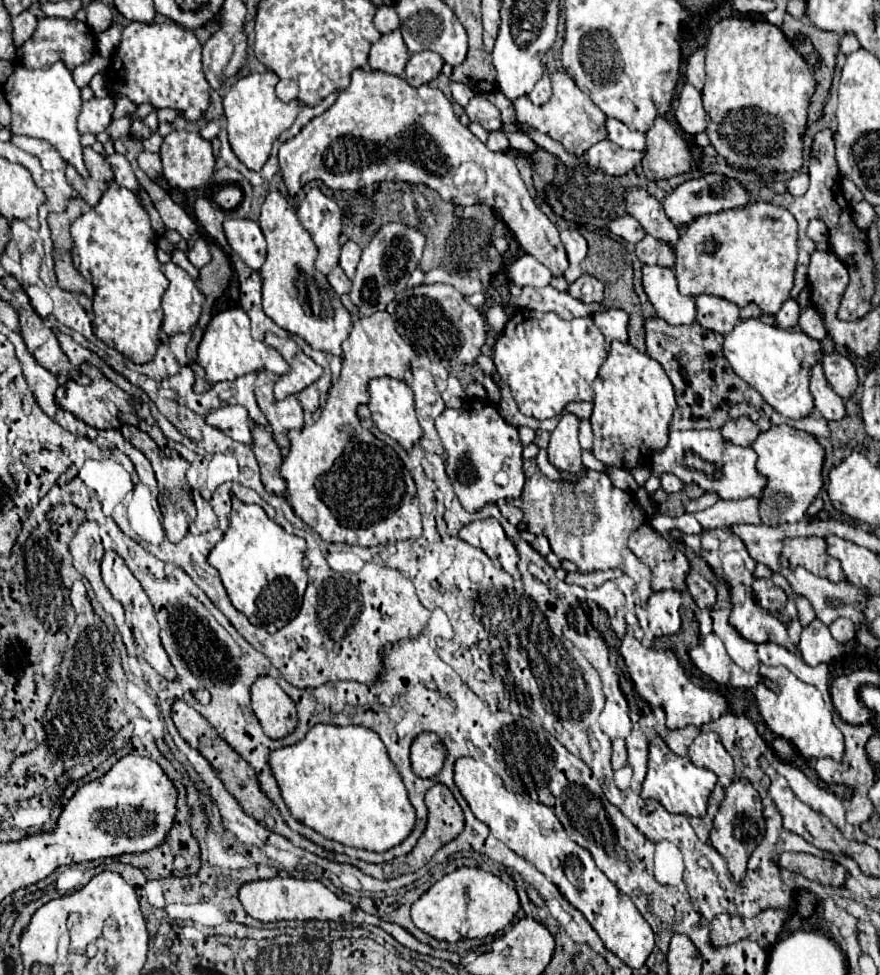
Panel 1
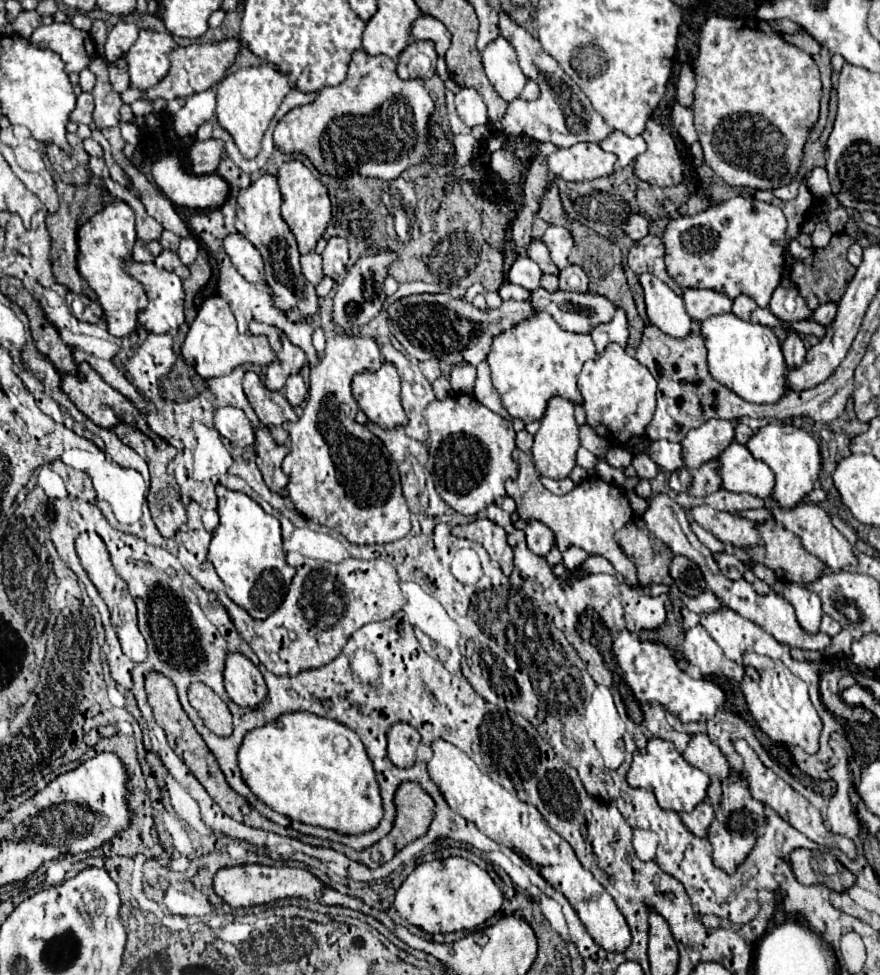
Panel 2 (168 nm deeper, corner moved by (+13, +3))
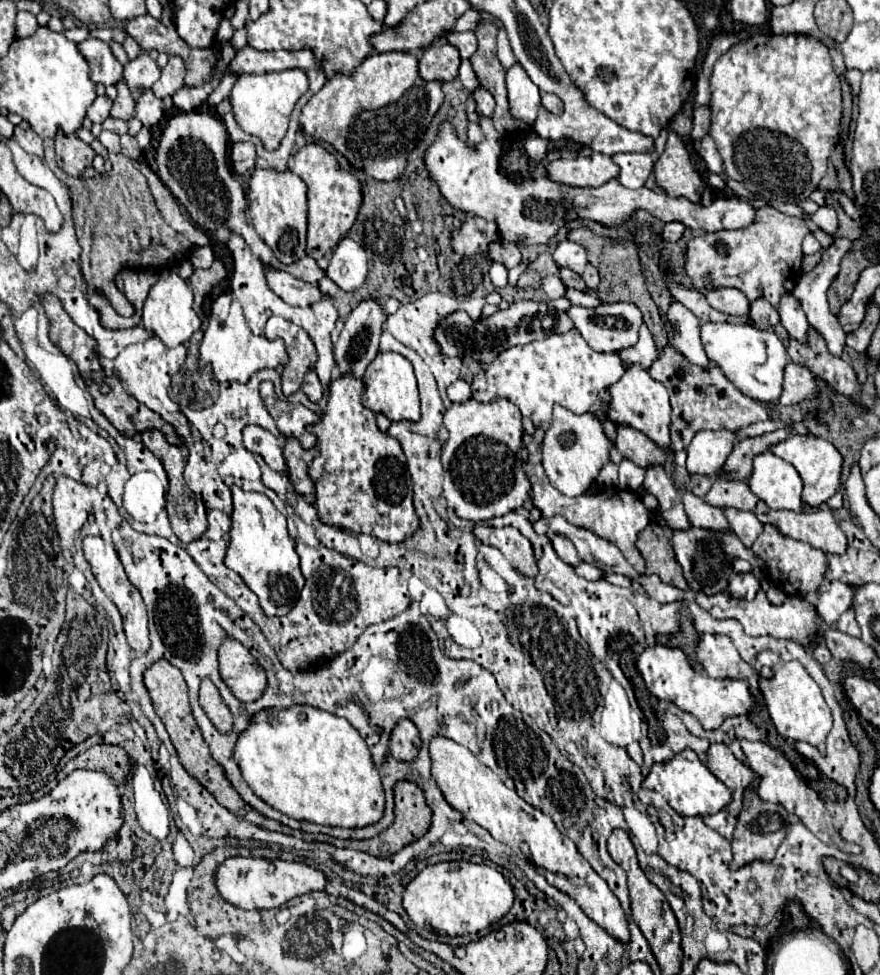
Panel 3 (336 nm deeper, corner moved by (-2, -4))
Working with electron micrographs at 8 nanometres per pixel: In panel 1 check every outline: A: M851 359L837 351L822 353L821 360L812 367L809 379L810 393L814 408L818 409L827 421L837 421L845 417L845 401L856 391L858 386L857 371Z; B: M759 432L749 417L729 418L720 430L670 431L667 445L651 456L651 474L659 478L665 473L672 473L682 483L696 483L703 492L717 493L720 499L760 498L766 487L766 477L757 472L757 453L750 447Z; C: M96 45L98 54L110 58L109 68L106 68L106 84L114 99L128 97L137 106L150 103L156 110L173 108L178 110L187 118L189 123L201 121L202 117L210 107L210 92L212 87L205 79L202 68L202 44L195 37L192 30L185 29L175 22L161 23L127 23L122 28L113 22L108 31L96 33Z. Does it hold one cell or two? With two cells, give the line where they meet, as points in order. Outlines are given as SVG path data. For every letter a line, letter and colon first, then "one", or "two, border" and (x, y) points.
A: two, border (820, 362), (824, 378), (844, 401)
B: two, border (720, 430), (720, 436), (724, 440), (749, 447)
C: two, border (122, 28), (116, 50), (111, 55), (111, 58)

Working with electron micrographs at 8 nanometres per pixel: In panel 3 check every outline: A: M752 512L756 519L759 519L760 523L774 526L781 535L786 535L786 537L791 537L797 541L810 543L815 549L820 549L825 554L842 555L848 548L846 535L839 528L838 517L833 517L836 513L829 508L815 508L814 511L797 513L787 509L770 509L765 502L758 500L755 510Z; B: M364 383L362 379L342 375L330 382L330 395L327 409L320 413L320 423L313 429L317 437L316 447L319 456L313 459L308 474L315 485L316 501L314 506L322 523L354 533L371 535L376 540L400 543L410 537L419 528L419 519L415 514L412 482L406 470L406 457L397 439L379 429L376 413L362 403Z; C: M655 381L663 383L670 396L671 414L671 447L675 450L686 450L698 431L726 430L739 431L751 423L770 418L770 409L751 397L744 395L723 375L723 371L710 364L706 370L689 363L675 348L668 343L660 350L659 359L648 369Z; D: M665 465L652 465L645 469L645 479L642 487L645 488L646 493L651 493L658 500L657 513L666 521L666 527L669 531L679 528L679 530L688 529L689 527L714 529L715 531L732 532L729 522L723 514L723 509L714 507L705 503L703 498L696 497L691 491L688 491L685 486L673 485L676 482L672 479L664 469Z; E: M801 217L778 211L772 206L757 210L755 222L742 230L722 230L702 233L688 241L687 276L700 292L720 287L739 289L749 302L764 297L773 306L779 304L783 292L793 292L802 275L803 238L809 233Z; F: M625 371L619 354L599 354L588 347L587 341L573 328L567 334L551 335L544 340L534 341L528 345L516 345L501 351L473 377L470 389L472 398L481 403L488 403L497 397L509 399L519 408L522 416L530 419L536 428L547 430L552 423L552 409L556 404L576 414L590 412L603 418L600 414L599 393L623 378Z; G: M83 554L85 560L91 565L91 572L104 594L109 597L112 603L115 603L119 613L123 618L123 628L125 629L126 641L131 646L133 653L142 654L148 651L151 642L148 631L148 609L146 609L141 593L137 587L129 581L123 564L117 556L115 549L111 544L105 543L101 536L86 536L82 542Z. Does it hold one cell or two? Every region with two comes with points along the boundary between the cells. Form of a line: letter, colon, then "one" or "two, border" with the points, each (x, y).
A: one
B: one
C: one
D: two, border (678, 487), (676, 492), (679, 501), (691, 525)
E: one
F: one
G: one

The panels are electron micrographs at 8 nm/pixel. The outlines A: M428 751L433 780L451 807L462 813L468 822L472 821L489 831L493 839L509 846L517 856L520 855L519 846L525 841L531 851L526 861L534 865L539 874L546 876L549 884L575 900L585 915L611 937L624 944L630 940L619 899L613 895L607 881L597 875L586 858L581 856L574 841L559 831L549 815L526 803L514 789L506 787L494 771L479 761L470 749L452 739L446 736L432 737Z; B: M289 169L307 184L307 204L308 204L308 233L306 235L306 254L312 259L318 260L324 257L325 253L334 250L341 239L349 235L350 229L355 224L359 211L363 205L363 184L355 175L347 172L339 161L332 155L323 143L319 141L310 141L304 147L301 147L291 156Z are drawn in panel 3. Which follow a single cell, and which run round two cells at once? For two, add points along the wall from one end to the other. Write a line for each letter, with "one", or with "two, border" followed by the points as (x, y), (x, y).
A: one
B: one

